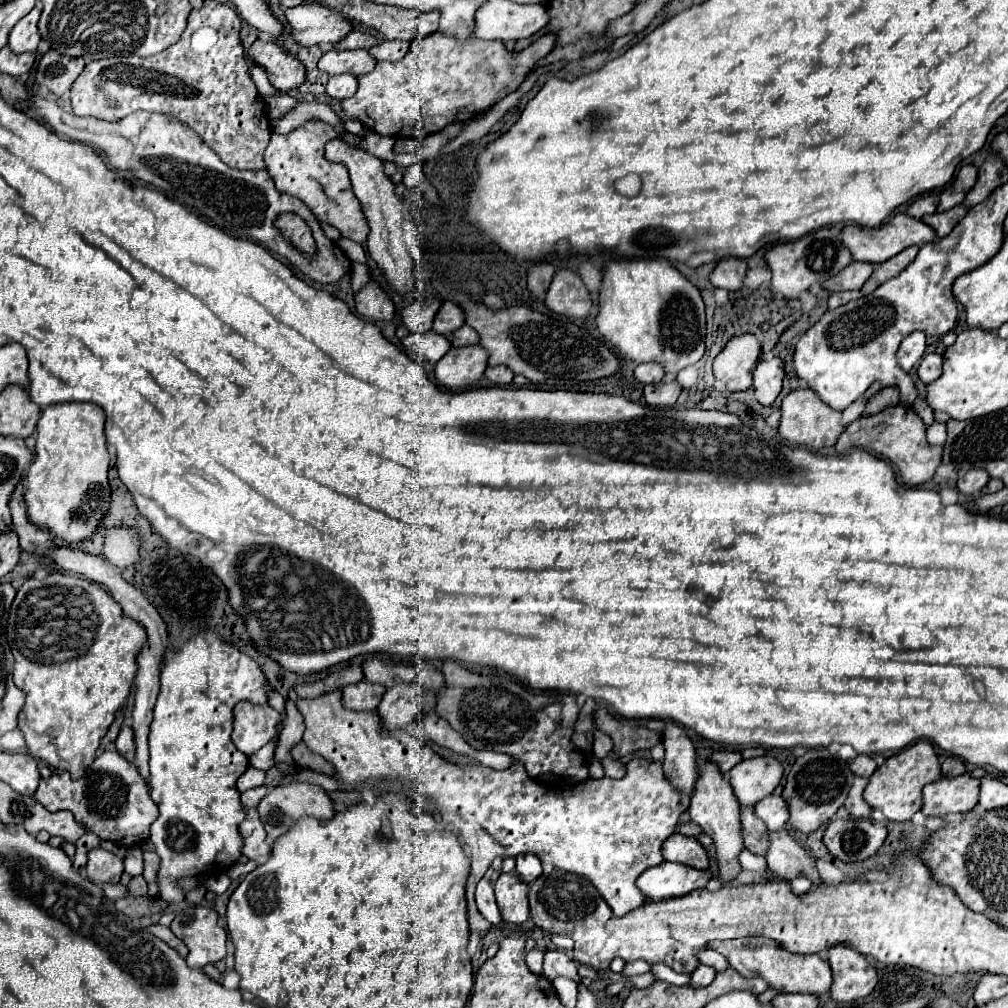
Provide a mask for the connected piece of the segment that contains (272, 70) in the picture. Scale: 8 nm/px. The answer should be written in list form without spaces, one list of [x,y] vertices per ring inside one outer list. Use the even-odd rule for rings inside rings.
[[[255,40],[247,56],[267,72],[271,86],[279,92],[297,90],[305,82],[305,66],[275,42]]]

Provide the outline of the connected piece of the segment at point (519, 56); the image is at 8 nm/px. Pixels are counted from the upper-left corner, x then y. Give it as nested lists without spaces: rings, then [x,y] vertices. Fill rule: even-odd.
[[[435,32],[413,40],[403,60],[377,62],[371,74],[357,78],[357,92],[343,100],[341,108],[347,118],[359,120],[365,128],[381,136],[422,139],[423,128],[425,136],[429,136],[451,122],[467,122],[515,92],[531,68],[555,48],[555,42],[557,38],[553,34],[545,34],[525,50],[509,52],[499,40],[461,40]],[[493,82],[509,84],[493,88]]]

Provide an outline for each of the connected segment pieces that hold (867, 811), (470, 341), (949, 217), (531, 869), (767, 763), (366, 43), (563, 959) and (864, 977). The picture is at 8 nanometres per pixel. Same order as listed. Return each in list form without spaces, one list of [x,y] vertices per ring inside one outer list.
[[[855,776],[853,788],[849,790],[849,796],[847,796],[847,802],[845,802],[845,808],[847,808],[847,812],[849,812],[853,818],[871,818],[871,812],[873,812],[873,810],[867,806],[867,802],[865,802],[863,796],[861,796],[865,786],[867,786],[867,780]]]
[[[461,326],[461,330],[455,330],[453,336],[451,336],[451,344],[455,348],[461,348],[461,346],[475,346],[479,344],[479,334],[471,328],[471,326]]]
[[[959,204],[959,206],[955,206],[953,210],[947,210],[947,212],[935,212],[935,214],[931,214],[931,216],[925,216],[925,218],[921,218],[925,224],[929,224],[935,232],[937,232],[937,236],[939,238],[945,238],[953,228],[955,228],[955,224],[967,214],[967,206],[963,206],[963,204]]]
[[[521,854],[521,856],[517,856],[515,872],[519,874],[521,882],[529,884],[541,874],[541,862],[539,862],[539,858],[533,858],[533,854]]]
[[[759,756],[741,760],[729,774],[729,784],[741,808],[753,806],[769,796],[783,778],[783,766],[775,756]]]
[[[353,30],[349,32],[343,40],[339,40],[337,44],[333,44],[335,50],[355,50],[355,48],[365,48],[369,50],[371,46],[375,46],[379,40],[377,36],[369,34],[369,32],[359,32],[359,30]]]
[[[549,950],[545,952],[543,976],[547,980],[553,980],[557,976],[567,976],[567,978],[577,980],[577,966],[563,950]]]
[[[837,944],[829,948],[829,966],[833,972],[831,998],[841,1004],[851,1004],[877,986],[877,970],[849,946]]]

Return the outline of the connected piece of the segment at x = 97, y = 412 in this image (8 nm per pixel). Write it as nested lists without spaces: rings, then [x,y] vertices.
[[[85,402],[47,406],[37,422],[37,454],[25,476],[27,518],[67,546],[91,540],[111,506],[111,484],[107,478],[109,454],[103,424],[103,410]]]

